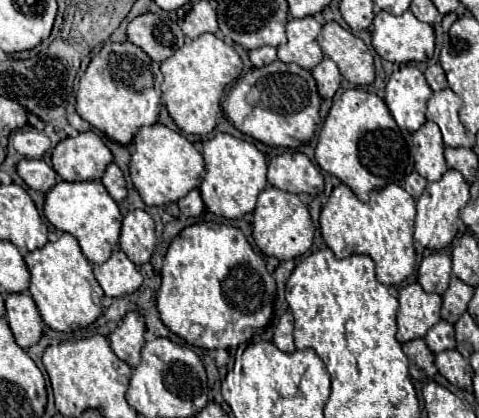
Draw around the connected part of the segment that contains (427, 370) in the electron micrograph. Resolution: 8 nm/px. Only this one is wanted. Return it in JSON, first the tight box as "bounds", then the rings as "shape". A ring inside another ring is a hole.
{"bounds":[403,339,437,381],"shape":[[[413,339],[403,343],[403,351],[409,357],[409,375],[415,381],[429,381],[437,373],[437,367],[433,363],[435,355],[429,351],[423,339]]]}

